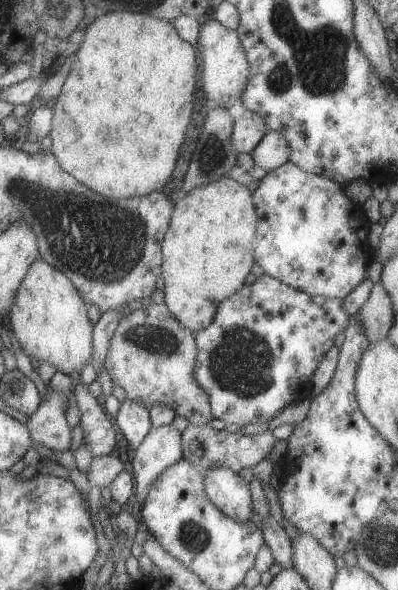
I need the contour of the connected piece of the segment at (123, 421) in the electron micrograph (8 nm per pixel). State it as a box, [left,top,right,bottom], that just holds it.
[116,399,152,453]

